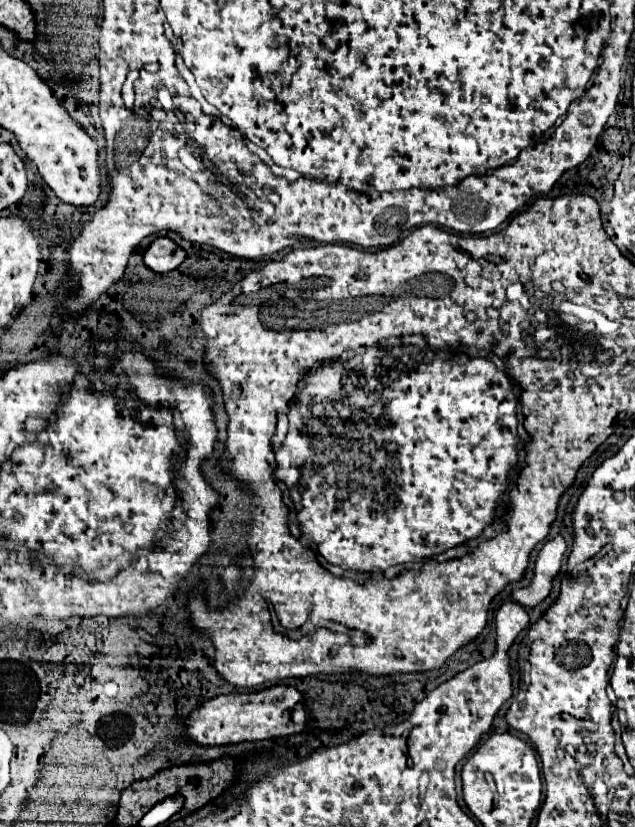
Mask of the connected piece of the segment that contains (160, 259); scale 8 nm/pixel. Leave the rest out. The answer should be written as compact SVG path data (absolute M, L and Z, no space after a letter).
M158 237L144 251L144 265L154 273L174 271L186 259L186 251L180 249L172 239Z

